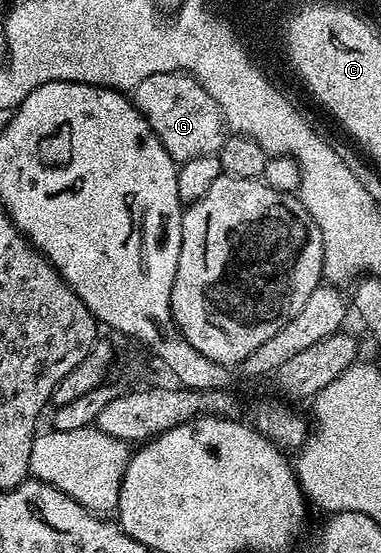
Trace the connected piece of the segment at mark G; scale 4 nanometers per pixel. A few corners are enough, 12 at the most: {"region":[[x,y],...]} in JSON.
{"region":[[190,72],[151,75],[135,106],[177,163],[216,155],[225,122]]}

